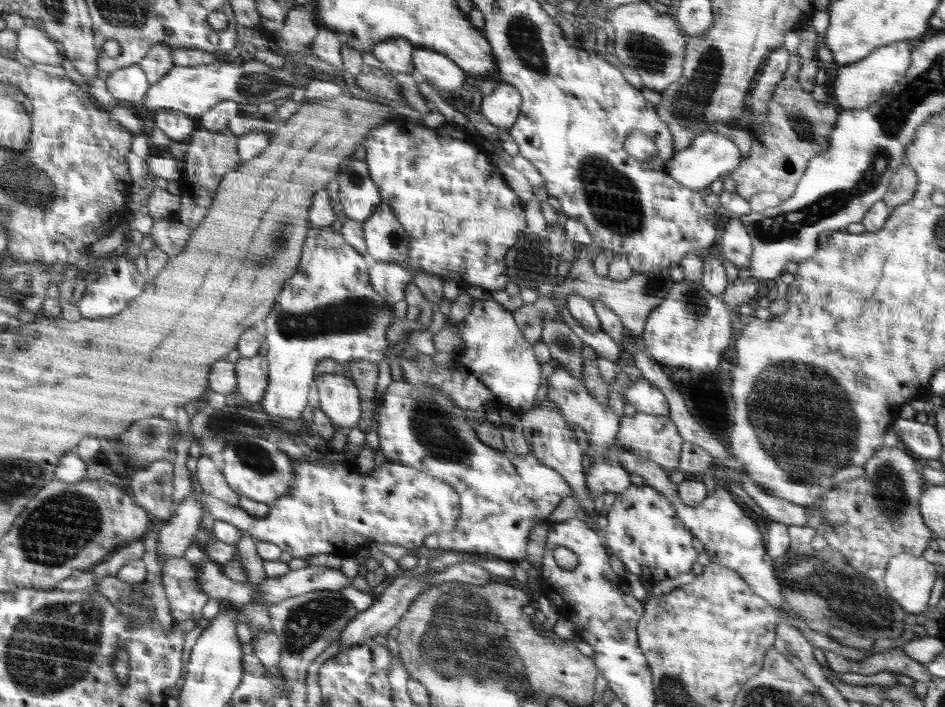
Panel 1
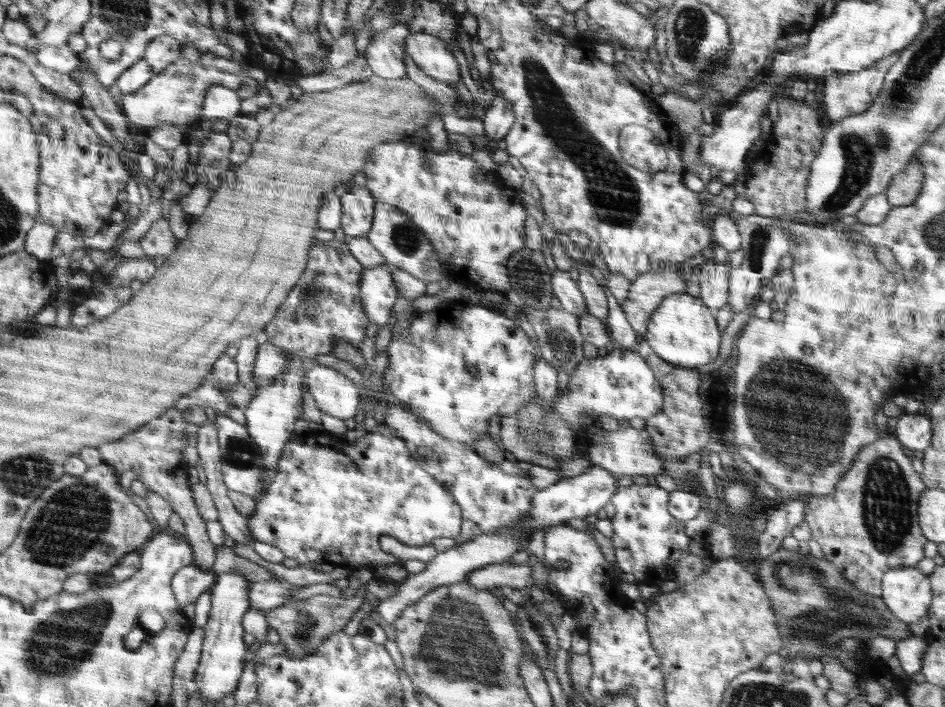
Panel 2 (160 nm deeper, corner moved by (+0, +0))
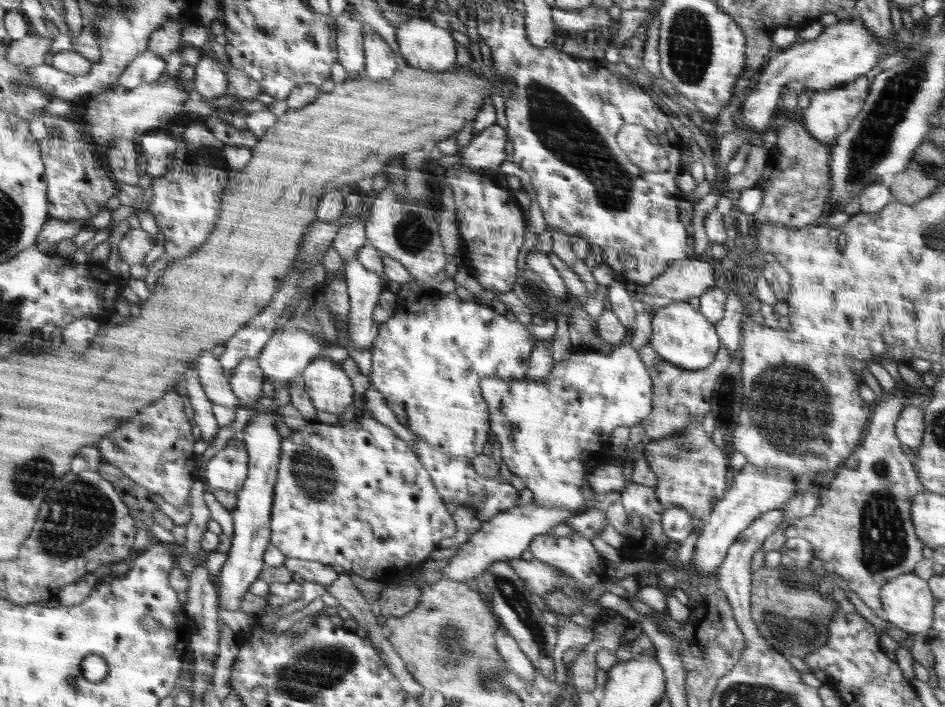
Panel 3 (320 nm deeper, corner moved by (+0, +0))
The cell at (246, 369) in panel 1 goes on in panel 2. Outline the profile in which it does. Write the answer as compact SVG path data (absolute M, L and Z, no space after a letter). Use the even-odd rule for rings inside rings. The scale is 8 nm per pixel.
M270 341L259 344L253 370L255 384L270 384L288 367L287 358L279 346L274 346Z

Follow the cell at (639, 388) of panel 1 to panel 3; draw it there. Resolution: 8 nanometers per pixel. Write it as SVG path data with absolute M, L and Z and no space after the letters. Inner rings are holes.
M628 342L615 345L611 354L573 352L570 358L555 362L551 373L539 381L524 378L508 382L492 377L483 378L479 385L488 405L497 458L503 460L508 470L524 482L524 488L532 492L534 502L544 508L559 506L579 510L585 502L595 502L597 498L585 476L597 466L588 460L594 460L601 454L601 445L610 440L616 428L634 426L652 410L653 384L650 375L638 352Z

